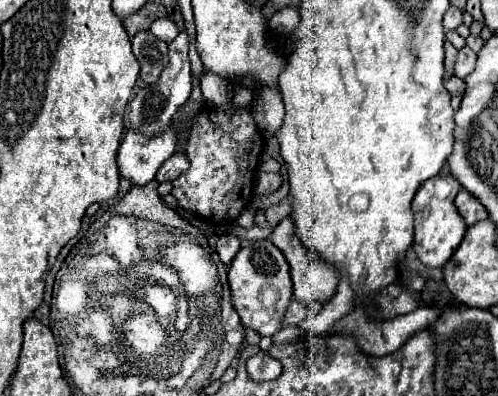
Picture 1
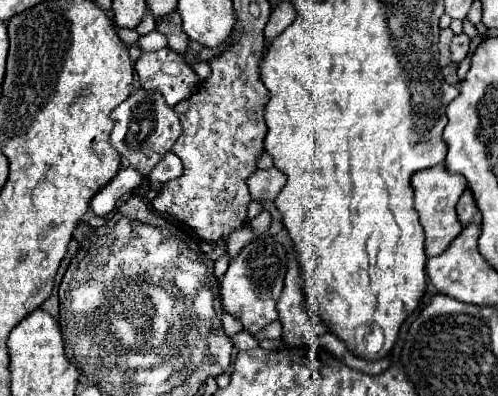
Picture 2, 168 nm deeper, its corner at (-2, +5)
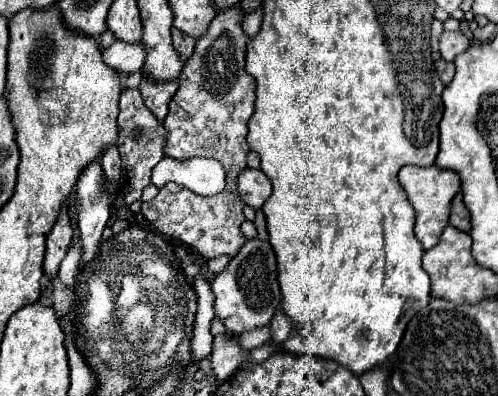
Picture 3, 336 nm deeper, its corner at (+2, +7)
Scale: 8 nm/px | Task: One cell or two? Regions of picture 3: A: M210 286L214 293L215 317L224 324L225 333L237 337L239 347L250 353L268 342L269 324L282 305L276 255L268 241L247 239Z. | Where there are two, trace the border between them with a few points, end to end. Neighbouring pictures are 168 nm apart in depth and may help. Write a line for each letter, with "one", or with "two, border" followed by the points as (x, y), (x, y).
A: two, border (268, 327), (256, 327), (244, 331), (237, 337)

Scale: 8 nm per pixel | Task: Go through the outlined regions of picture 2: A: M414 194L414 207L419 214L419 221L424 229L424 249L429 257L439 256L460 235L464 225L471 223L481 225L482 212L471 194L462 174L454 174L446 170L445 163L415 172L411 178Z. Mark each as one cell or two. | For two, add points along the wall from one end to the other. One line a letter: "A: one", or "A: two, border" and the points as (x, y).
A: two, border (466, 186), (455, 206), (458, 220), (463, 225)

